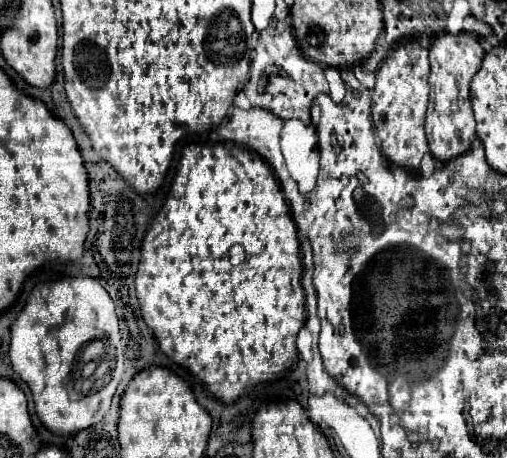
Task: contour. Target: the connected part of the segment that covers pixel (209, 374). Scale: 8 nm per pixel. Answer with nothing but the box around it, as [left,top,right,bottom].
[135,143,305,405]

